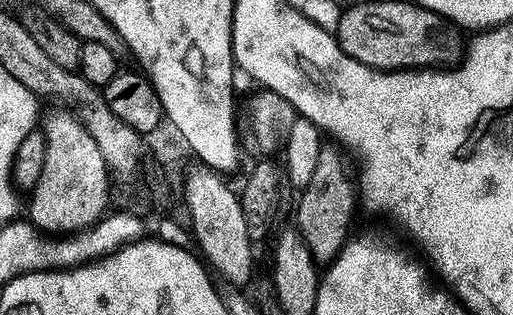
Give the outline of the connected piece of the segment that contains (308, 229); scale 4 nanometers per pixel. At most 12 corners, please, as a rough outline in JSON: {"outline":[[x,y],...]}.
{"outline":[[321,145],[294,219],[317,264],[350,238],[358,186],[343,149]]}

